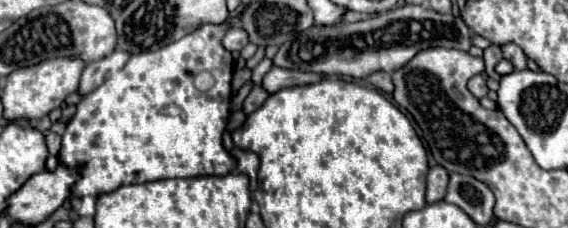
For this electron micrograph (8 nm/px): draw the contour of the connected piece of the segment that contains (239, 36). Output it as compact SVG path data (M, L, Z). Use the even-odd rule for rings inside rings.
M231 28L231 32L227 32L227 36L223 38L223 46L229 50L229 52L239 52L241 48L245 48L249 44L249 36L243 28Z

